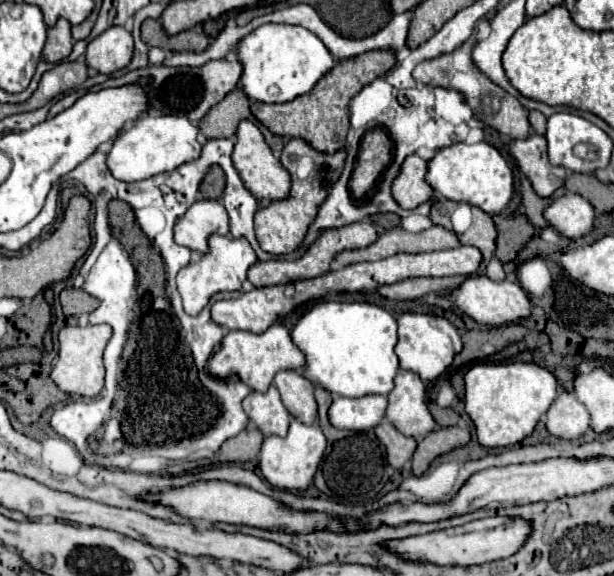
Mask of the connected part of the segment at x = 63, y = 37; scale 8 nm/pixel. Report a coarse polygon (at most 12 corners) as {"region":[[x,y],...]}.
{"region":[[59,19],[47,33],[43,59],[59,63],[73,51],[71,23]]}

